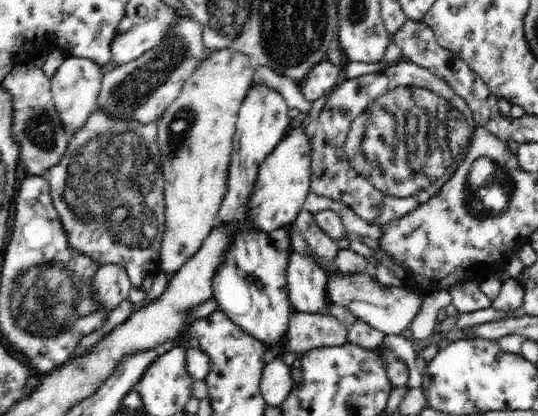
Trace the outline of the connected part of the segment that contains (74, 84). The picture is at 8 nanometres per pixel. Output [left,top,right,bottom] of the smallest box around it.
[51,56,104,138]

